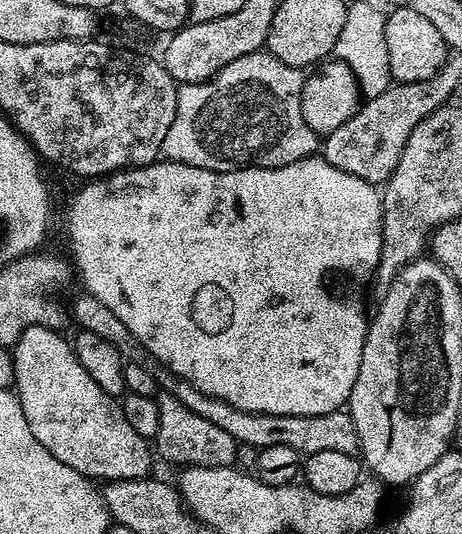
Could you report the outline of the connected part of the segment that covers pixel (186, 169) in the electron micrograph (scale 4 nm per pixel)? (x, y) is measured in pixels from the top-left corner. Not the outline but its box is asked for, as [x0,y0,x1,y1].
[67,156,383,416]

